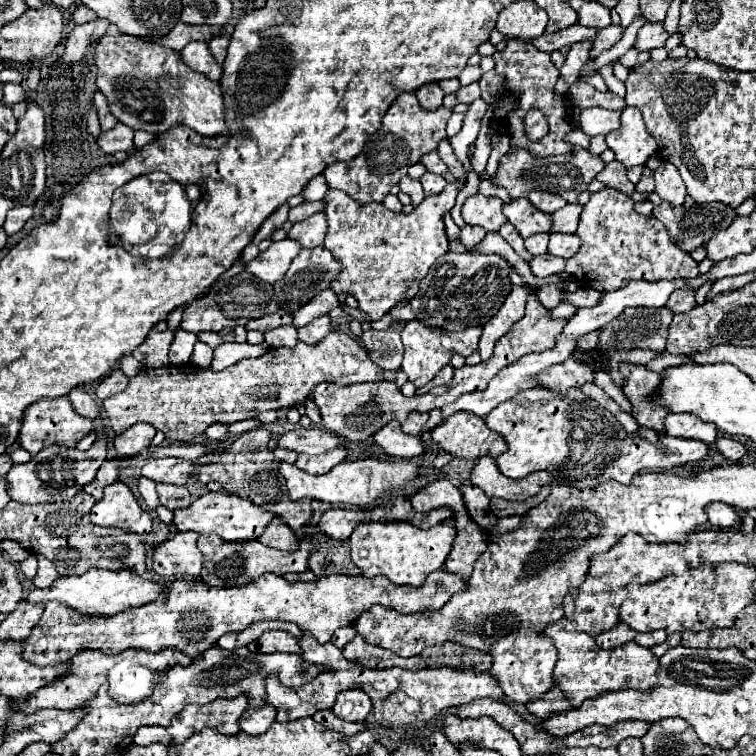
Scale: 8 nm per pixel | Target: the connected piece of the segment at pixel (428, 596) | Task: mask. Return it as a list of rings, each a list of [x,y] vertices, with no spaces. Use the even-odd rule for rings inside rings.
[[[443,569],[431,573],[425,585],[411,589],[409,585],[391,585],[387,577],[367,579],[363,575],[329,575],[313,583],[289,583],[283,577],[267,573],[267,579],[257,579],[241,587],[217,589],[195,579],[167,581],[163,591],[153,603],[127,609],[115,617],[79,617],[73,609],[49,601],[39,623],[23,643],[21,657],[39,667],[65,663],[79,651],[97,649],[101,653],[121,653],[125,649],[143,649],[159,653],[163,649],[175,649],[189,657],[195,657],[217,643],[225,633],[239,633],[259,619],[281,619],[297,623],[301,629],[313,633],[319,643],[333,637],[339,627],[351,625],[359,613],[373,605],[383,605],[399,613],[439,611],[455,593],[465,591],[467,581],[459,575]]]

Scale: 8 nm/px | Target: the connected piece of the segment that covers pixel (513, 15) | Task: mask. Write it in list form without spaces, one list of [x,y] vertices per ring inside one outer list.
[[[515,1],[499,13],[497,31],[507,39],[531,41],[543,35],[547,27],[547,13],[535,1]]]

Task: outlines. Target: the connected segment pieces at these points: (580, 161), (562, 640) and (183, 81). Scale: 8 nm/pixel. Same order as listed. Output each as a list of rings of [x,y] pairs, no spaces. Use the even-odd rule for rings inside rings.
[[[577,145],[569,153],[551,155],[551,157],[535,157],[527,149],[515,147],[499,159],[497,173],[491,177],[491,181],[495,185],[505,187],[513,199],[527,197],[531,191],[547,191],[547,193],[561,195],[567,203],[575,203],[579,193],[585,191],[585,187],[595,179],[595,175],[603,167],[605,163],[601,161],[601,157],[591,155],[587,149],[577,147]]]
[[[567,619],[549,625],[543,631],[543,635],[549,637],[553,641],[553,647],[557,649],[557,665],[553,669],[553,683],[563,691],[571,707],[579,707],[585,699],[597,697],[607,691],[619,691],[619,689],[645,691],[645,689],[651,689],[657,681],[659,659],[651,653],[651,649],[641,647],[635,641],[605,651],[597,647],[595,639],[589,633],[577,631],[575,623]]]
[[[109,25],[95,47],[95,67],[97,89],[107,97],[111,113],[131,129],[159,135],[175,125],[185,125],[205,137],[227,133],[221,85],[187,67],[179,51],[123,35],[115,25]]]

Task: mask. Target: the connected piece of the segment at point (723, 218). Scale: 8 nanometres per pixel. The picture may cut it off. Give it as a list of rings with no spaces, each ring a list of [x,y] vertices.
[[[661,201],[653,209],[653,217],[665,225],[677,247],[691,253],[703,247],[717,231],[727,229],[735,219],[735,211],[727,205],[691,205],[683,209],[683,205],[673,207]]]

